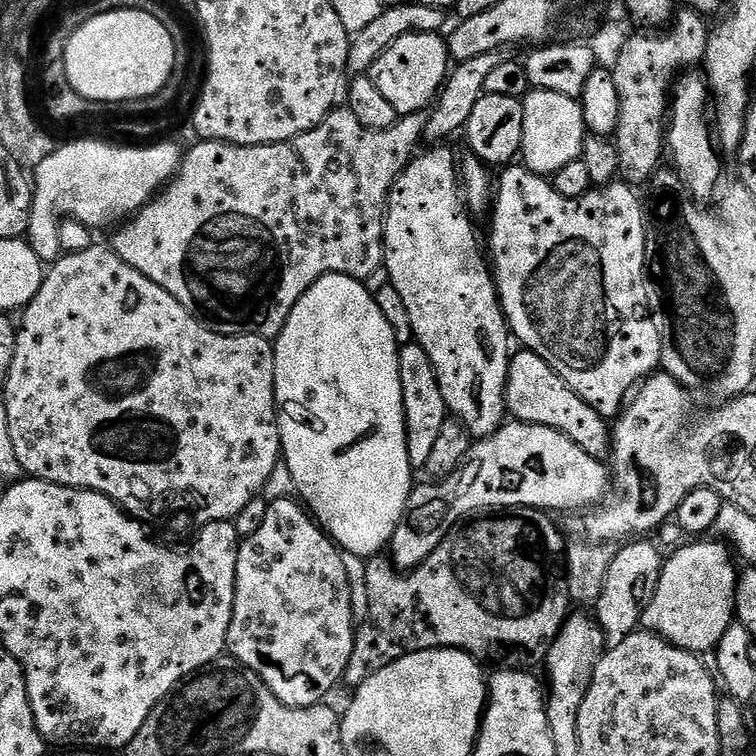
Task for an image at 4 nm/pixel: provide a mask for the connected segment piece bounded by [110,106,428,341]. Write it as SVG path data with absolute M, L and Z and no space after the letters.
M337 106L321 124L314 126L314 130L298 134L293 140L286 142L238 146L223 144L220 140L200 140L189 152L187 149L183 153L180 168L167 187L153 196L147 206L140 209L135 216L123 221L115 229L116 237L110 241L110 247L118 254L118 258L122 258L122 262L146 274L150 282L158 282L158 286L178 298L178 302L182 302L186 310L193 312L198 319L218 326L219 331L230 336L264 336L275 341L286 326L294 306L298 306L298 298L302 298L302 294L306 294L306 290L310 290L314 282L335 272L343 272L345 276L364 282L374 270L384 267L384 215L388 212L388 196L404 167L413 159L417 151L416 143L421 143L427 121L427 111L415 112L409 116L400 116L394 126L374 130L362 126L362 122L358 122L351 108Z

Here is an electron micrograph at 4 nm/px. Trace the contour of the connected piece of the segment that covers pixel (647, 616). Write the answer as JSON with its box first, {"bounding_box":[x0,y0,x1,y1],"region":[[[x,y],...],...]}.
{"bounding_box":[642,538,738,653],"region":[[[704,538],[688,543],[692,544],[663,561],[656,593],[644,609],[642,624],[647,631],[655,632],[682,650],[711,653],[718,642],[722,642],[722,634],[734,623],[738,567],[732,561],[733,549],[719,539]]]}

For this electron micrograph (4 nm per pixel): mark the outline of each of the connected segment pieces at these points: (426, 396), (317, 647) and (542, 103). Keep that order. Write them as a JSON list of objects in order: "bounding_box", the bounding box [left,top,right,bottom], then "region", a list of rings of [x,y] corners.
[{"bounding_box":[398,343,450,469],"region":[[[418,343],[401,344],[398,354],[398,370],[402,378],[402,402],[404,403],[404,421],[406,422],[406,450],[413,469],[427,469],[432,447],[442,430],[442,422],[450,418],[442,390],[438,390],[438,378],[430,362],[430,354],[422,350]]]},{"bounding_box":[227,498,357,708],"region":[[[292,498],[271,501],[262,526],[238,544],[234,610],[227,651],[235,660],[254,670],[286,706],[305,708],[327,701],[332,687],[344,680],[350,654],[356,645],[357,627],[352,624],[348,582],[341,549],[309,515],[305,505]]]},{"bounding_box":[520,88,585,178],"region":[[[532,88],[528,95],[523,97],[520,156],[523,167],[530,169],[531,172],[537,172],[539,176],[551,178],[558,170],[562,170],[562,166],[579,160],[585,135],[584,115],[579,100],[570,98],[566,94],[554,94],[554,90],[542,90],[541,88]]]}]

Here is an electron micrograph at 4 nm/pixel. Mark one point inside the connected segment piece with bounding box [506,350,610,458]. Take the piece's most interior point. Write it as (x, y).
(535, 393)

